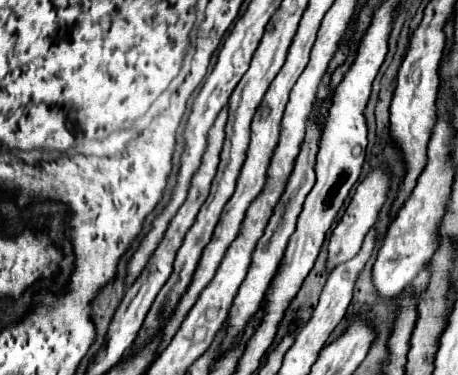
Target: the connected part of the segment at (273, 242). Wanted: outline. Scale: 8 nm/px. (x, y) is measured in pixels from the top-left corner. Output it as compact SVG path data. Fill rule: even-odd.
M310 116L308 118L308 134L304 138L304 150L300 150L300 158L296 160L296 170L292 172L292 182L288 182L288 190L284 190L284 198L280 198L280 206L276 206L276 214L272 214L272 218L268 222L268 230L264 232L264 238L260 238L260 242L256 246L256 254L252 254L252 266L248 270L248 276L244 278L244 282L232 302L232 310L228 312L228 316L232 318L232 326L228 326L228 338L224 338L224 346L222 346L220 354L224 350L228 350L228 346L232 342L236 342L236 334L240 334L240 330L244 330L244 322L248 322L248 318L252 318L252 314L256 312L256 306L260 306L260 302L268 290L268 284L272 282L272 278L280 266L288 238L296 230L296 220L298 220L298 214L302 212L302 204L316 182L316 174L314 174L316 154L318 154L318 142L316 142L316 130L312 130L312 116Z

